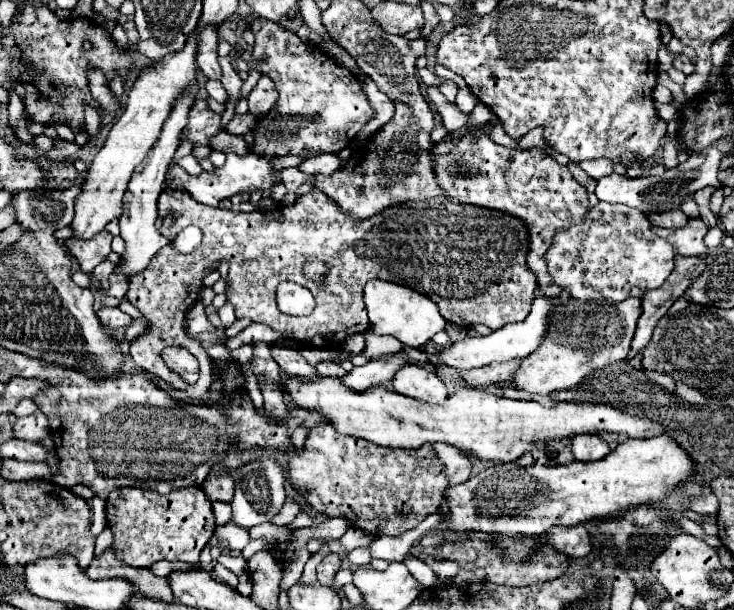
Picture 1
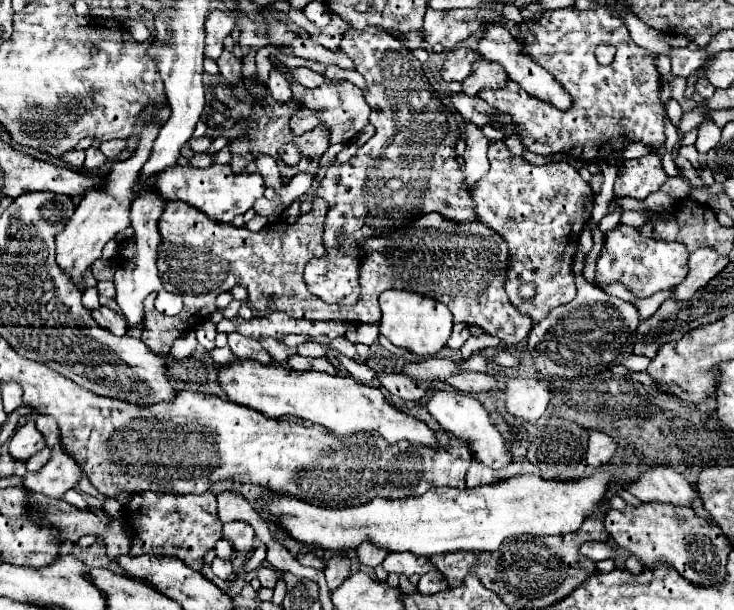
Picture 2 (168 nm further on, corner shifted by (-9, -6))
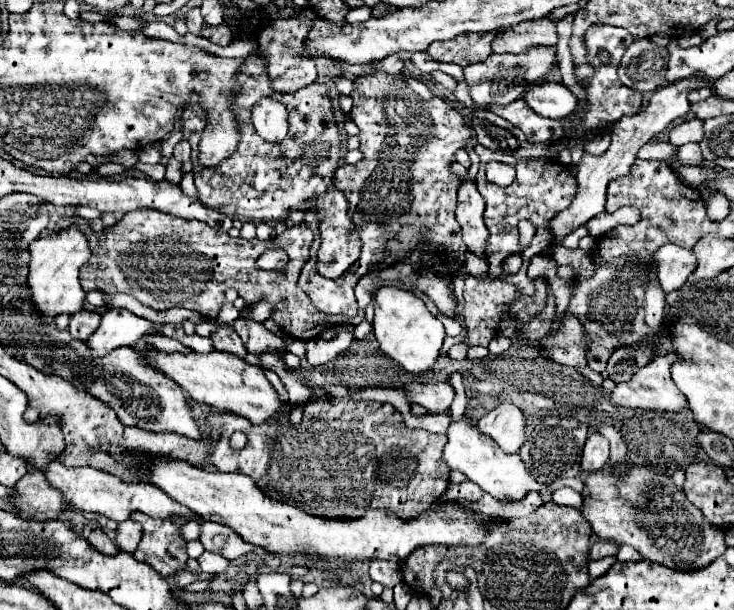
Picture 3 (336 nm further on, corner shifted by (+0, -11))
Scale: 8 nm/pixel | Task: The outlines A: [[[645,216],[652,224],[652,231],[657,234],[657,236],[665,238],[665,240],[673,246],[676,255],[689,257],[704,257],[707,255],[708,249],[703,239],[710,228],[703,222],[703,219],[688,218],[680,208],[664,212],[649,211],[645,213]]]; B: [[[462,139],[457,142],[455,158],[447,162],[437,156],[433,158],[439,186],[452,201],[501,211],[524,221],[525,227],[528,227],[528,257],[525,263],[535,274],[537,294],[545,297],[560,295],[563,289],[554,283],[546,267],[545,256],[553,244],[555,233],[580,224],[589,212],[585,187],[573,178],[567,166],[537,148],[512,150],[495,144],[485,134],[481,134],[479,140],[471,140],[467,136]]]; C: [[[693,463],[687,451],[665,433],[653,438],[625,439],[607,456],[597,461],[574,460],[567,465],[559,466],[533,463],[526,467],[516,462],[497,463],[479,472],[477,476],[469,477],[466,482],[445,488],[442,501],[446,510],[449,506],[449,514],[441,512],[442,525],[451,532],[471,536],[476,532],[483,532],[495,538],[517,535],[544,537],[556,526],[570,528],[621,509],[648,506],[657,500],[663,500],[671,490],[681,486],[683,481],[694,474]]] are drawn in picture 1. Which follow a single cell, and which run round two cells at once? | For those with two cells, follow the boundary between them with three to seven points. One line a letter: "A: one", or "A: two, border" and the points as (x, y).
A: two, border (689, 218), (681, 227), (652, 227)
B: one
C: one

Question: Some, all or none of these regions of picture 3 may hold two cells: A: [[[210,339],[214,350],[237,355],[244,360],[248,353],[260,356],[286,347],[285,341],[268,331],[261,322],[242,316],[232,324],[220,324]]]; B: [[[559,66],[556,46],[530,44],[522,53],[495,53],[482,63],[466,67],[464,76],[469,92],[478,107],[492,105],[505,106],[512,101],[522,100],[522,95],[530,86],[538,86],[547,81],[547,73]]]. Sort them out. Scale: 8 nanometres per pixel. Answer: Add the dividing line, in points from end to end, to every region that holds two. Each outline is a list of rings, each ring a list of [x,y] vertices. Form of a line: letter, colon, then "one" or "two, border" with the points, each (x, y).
A: two, border (232, 324), (232, 329), (242, 340), (243, 346), (248, 352)
B: one

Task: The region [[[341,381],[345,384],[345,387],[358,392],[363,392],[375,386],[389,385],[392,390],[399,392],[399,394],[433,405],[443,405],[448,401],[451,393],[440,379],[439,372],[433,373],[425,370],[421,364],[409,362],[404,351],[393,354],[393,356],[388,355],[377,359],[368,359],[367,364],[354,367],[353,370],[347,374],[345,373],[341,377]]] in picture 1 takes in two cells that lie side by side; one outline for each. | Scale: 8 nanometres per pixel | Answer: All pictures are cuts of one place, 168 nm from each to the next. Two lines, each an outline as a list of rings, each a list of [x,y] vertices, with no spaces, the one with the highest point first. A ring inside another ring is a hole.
[[[404,351],[393,354],[393,356],[368,359],[367,364],[354,367],[353,370],[345,373],[341,381],[345,387],[358,392],[375,386],[387,386],[395,377],[398,369],[404,368],[407,363],[409,363],[408,356]]]
[[[411,362],[407,363],[404,368],[398,369],[389,386],[395,392],[399,392],[399,394],[404,394],[404,396],[422,400],[425,403],[433,405],[443,405],[443,403],[448,401],[451,393],[440,379],[439,372],[430,372],[429,370],[425,370],[421,364]]]

